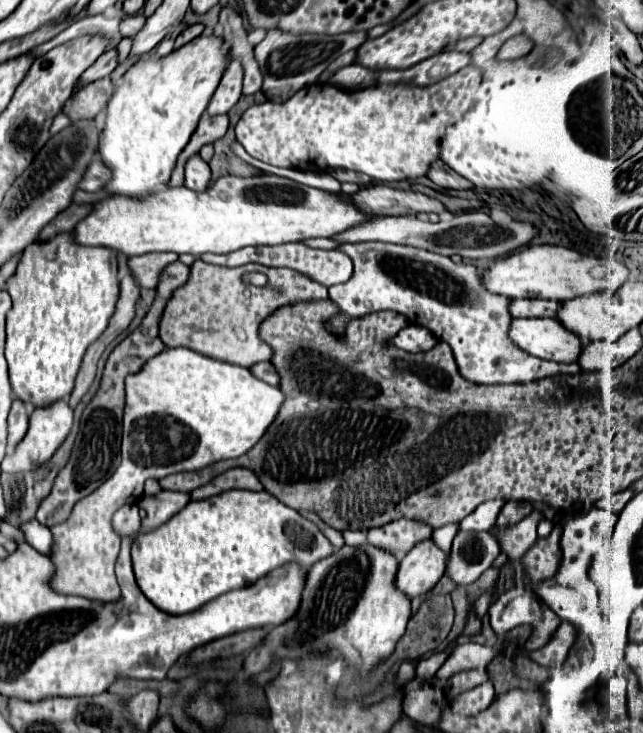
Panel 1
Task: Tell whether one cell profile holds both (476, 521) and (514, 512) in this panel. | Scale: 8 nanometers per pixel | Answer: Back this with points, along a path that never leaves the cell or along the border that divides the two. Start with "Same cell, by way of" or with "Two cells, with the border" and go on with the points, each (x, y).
Two cells, with the border (495, 526), (498, 515), (500, 514), (502, 507), (504, 507), (504, 505), (507, 503), (507, 500)

